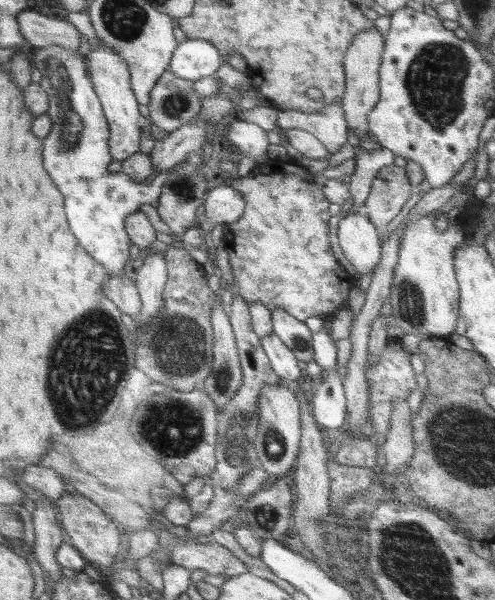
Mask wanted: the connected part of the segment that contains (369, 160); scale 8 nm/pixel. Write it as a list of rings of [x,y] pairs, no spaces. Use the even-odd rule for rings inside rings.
[[[361,147],[355,151],[355,167],[351,174],[347,187],[352,196],[350,207],[352,212],[362,211],[363,205],[368,199],[375,174],[385,166],[390,166],[394,162],[395,154],[382,147],[366,151]]]

